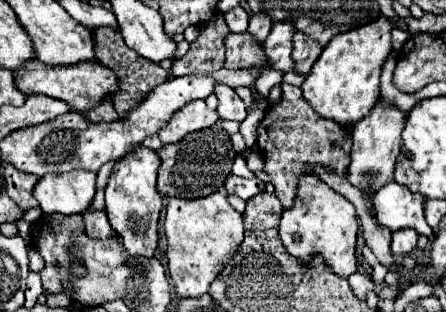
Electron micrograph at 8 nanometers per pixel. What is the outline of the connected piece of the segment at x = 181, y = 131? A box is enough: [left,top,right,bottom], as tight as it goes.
[159,101,219,145]

